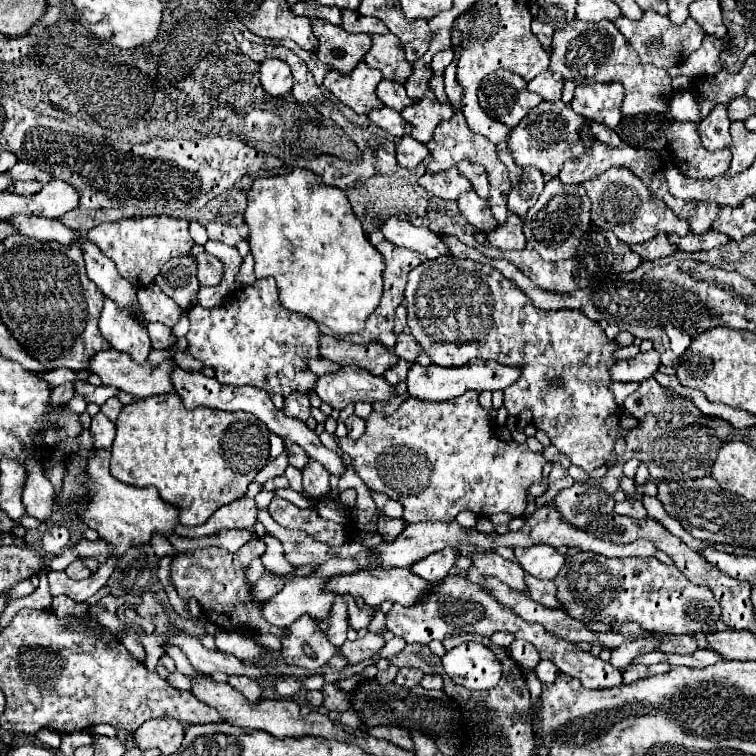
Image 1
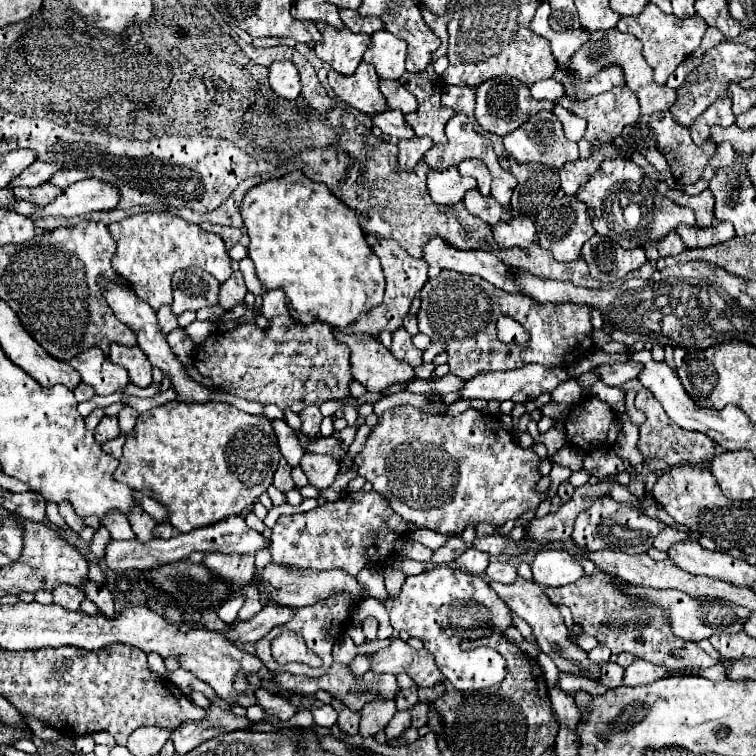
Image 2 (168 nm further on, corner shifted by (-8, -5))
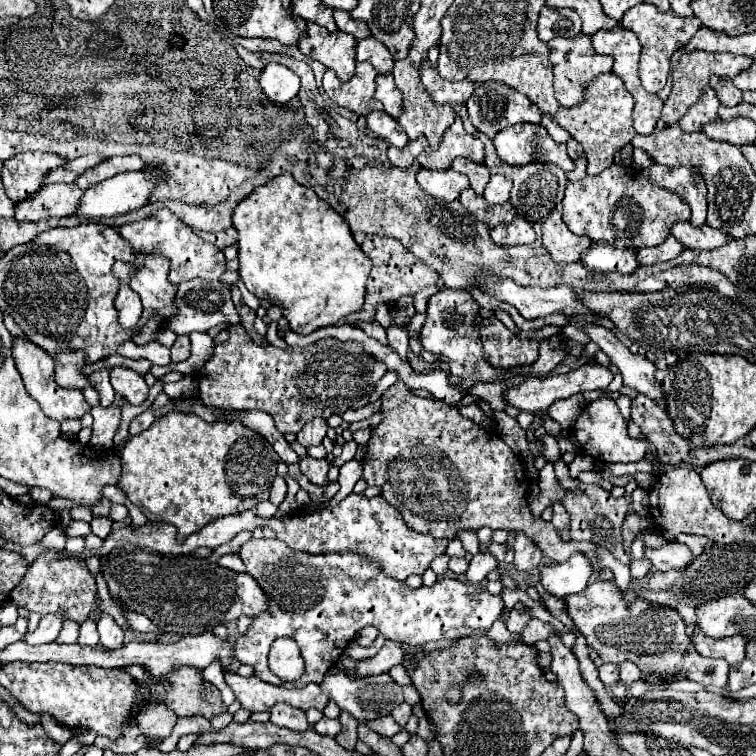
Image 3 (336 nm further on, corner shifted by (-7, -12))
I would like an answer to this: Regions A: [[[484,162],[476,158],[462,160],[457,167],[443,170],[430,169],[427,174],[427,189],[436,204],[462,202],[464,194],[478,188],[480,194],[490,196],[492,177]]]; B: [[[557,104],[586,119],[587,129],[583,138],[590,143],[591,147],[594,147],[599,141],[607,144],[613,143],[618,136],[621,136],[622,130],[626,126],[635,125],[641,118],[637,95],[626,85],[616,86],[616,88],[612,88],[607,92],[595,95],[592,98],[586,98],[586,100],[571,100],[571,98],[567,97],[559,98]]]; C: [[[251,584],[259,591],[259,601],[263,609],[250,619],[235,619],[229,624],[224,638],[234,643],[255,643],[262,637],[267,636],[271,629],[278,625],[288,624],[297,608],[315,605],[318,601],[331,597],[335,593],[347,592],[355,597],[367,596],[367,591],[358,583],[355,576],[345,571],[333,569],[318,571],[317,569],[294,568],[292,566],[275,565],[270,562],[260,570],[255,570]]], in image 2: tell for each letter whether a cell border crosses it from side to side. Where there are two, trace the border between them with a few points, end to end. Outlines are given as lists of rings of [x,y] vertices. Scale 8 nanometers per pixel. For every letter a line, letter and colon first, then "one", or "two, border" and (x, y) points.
A: two, border (457, 167), (463, 175), (471, 176), (476, 182), (477, 187)
B: one
C: two, border (263, 606), (272, 603), (295, 609)

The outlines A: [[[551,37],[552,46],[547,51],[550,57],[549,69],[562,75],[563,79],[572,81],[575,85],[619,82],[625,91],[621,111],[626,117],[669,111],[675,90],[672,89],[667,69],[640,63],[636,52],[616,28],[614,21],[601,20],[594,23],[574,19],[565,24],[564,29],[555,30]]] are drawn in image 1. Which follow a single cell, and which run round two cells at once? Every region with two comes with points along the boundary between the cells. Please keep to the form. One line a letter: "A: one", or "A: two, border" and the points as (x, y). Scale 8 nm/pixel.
A: one

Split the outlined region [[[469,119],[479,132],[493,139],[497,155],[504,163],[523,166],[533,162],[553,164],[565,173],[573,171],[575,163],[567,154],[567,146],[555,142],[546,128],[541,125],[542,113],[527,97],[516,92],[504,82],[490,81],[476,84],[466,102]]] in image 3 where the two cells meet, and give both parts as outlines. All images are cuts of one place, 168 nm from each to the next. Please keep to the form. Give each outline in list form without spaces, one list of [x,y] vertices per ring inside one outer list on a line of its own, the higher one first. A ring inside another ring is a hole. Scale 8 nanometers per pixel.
[[[499,81],[476,84],[473,94],[466,102],[466,107],[473,126],[490,139],[494,139],[499,132],[515,124],[540,124],[542,120],[542,113],[539,107],[535,107],[535,104],[532,104],[520,92],[516,92],[516,90],[507,86],[504,82]]]
[[[520,123],[505,128],[495,136],[493,144],[499,158],[512,166],[542,162],[553,164],[565,173],[575,168],[567,146],[555,142],[541,123]]]

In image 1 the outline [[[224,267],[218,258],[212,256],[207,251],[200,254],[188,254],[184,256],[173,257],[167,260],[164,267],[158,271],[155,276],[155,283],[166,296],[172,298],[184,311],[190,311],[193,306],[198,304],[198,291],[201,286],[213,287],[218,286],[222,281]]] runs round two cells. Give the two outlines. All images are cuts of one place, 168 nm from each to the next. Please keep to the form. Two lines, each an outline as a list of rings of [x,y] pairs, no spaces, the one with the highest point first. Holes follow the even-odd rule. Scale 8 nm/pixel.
[[[207,251],[200,254],[188,254],[187,257],[192,258],[197,266],[197,280],[200,286],[213,287],[218,286],[222,281],[224,267],[218,258],[212,256]]]
[[[184,256],[167,260],[155,276],[155,283],[166,296],[172,298],[184,311],[190,311],[198,304],[197,266],[192,258]]]

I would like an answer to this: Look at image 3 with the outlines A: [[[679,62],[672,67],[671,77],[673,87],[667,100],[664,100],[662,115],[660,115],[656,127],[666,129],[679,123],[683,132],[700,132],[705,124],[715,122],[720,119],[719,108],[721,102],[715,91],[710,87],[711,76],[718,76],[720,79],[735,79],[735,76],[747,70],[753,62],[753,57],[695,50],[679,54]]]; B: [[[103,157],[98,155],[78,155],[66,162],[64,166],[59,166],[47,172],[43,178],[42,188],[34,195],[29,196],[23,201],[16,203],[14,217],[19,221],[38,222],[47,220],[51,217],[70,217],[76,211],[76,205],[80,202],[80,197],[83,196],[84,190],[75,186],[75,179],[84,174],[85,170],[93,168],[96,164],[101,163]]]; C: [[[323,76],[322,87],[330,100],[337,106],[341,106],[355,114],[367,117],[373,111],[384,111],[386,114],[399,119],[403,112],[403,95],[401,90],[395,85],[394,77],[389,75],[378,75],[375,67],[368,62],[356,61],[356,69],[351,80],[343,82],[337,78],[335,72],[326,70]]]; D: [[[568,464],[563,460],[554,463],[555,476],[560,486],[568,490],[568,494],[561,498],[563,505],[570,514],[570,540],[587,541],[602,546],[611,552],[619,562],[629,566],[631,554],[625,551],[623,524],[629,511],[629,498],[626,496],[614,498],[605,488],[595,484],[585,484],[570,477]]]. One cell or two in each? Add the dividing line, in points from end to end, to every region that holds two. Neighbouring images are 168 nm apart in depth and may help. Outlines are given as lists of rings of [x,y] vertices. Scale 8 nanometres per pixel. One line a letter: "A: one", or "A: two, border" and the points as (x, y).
A: two, border (709, 87), (700, 96), (698, 101), (678, 120), (679, 122)
B: two, border (73, 183), (57, 182), (42, 186)
C: two, border (378, 75), (375, 78), (373, 97), (382, 104), (384, 110)
D: one

